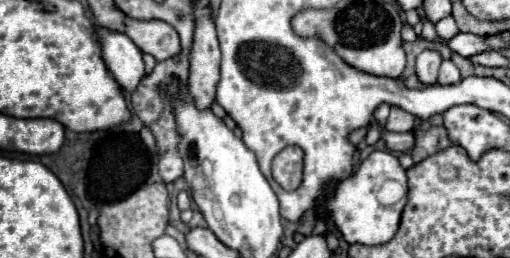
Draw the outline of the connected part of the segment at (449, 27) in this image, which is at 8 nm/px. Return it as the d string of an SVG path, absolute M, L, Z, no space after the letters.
M446 16L444 20L440 20L440 24L436 24L436 32L438 32L442 38L446 38L446 40L454 38L454 36L458 34L458 28L456 28L454 18L452 18L452 16Z

